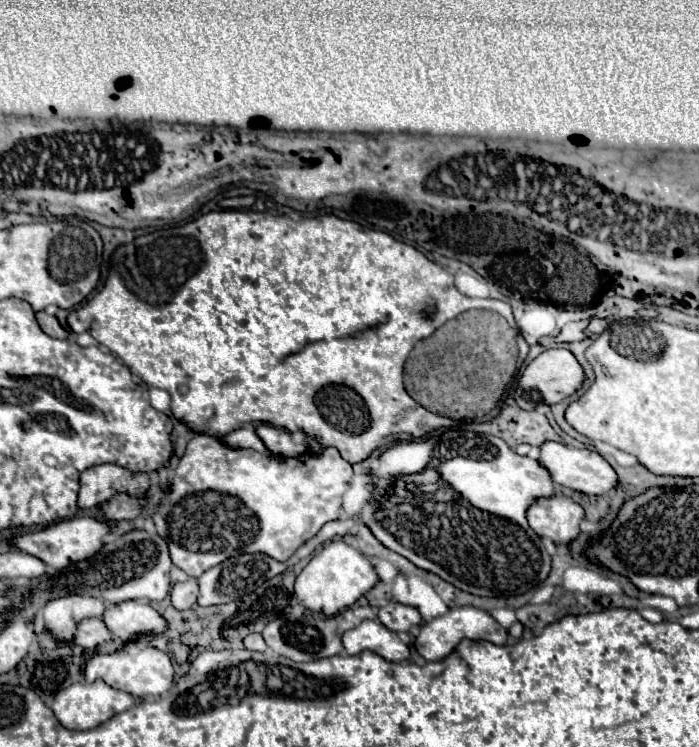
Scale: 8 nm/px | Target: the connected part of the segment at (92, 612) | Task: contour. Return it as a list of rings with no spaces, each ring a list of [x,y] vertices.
[[[67,596],[63,600],[53,600],[43,606],[43,630],[47,630],[61,646],[75,646],[73,638],[77,626],[85,618],[103,616],[105,604],[89,596]]]

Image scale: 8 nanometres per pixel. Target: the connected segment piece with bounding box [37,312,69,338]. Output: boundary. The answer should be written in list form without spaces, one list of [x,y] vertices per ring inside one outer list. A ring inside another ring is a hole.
[[[39,312],[37,314],[37,322],[41,324],[41,330],[45,334],[51,334],[53,338],[67,338],[69,336],[69,332],[59,324],[59,320],[55,316],[47,314],[47,312]]]

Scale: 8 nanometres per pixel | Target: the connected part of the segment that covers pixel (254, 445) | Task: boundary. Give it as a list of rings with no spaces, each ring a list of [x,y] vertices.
[[[239,428],[231,434],[227,434],[223,438],[223,442],[229,446],[229,448],[251,448],[251,450],[257,450],[257,452],[263,452],[263,454],[269,454],[267,446],[263,444],[263,440],[257,436],[255,430],[247,430],[247,428]]]

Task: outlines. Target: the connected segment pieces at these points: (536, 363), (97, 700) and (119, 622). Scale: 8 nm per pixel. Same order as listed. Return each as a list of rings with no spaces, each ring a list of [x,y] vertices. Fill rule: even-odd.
[[[555,348],[555,350],[547,350],[543,354],[539,354],[521,374],[519,378],[519,386],[515,390],[515,400],[523,410],[533,410],[537,404],[557,404],[565,398],[569,398],[571,394],[575,394],[583,382],[585,382],[585,372],[581,368],[581,364],[577,362],[577,358],[573,356],[573,352],[563,350],[563,348]]]
[[[95,680],[93,684],[73,684],[73,686],[61,690],[55,696],[51,710],[55,712],[61,726],[65,726],[69,730],[91,730],[91,728],[103,724],[105,720],[109,720],[111,716],[125,712],[133,704],[135,704],[135,700],[127,692],[119,692],[119,690],[111,688],[109,684],[105,684],[103,680]]]
[[[141,602],[109,606],[103,618],[107,628],[111,628],[111,632],[125,642],[137,636],[151,636],[167,630],[167,620],[155,608]]]

